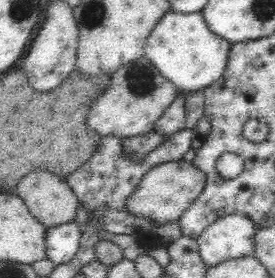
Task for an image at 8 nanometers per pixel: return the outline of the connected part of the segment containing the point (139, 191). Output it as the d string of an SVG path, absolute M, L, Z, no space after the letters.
M183 158L157 164L140 179L134 192L126 199L125 210L155 224L179 220L183 212L200 196L204 185L205 174Z

